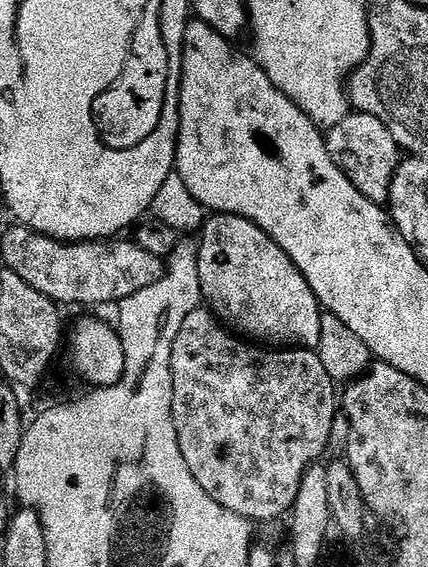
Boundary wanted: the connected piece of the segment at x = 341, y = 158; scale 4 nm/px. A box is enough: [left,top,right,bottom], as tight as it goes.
[324,110,401,205]

